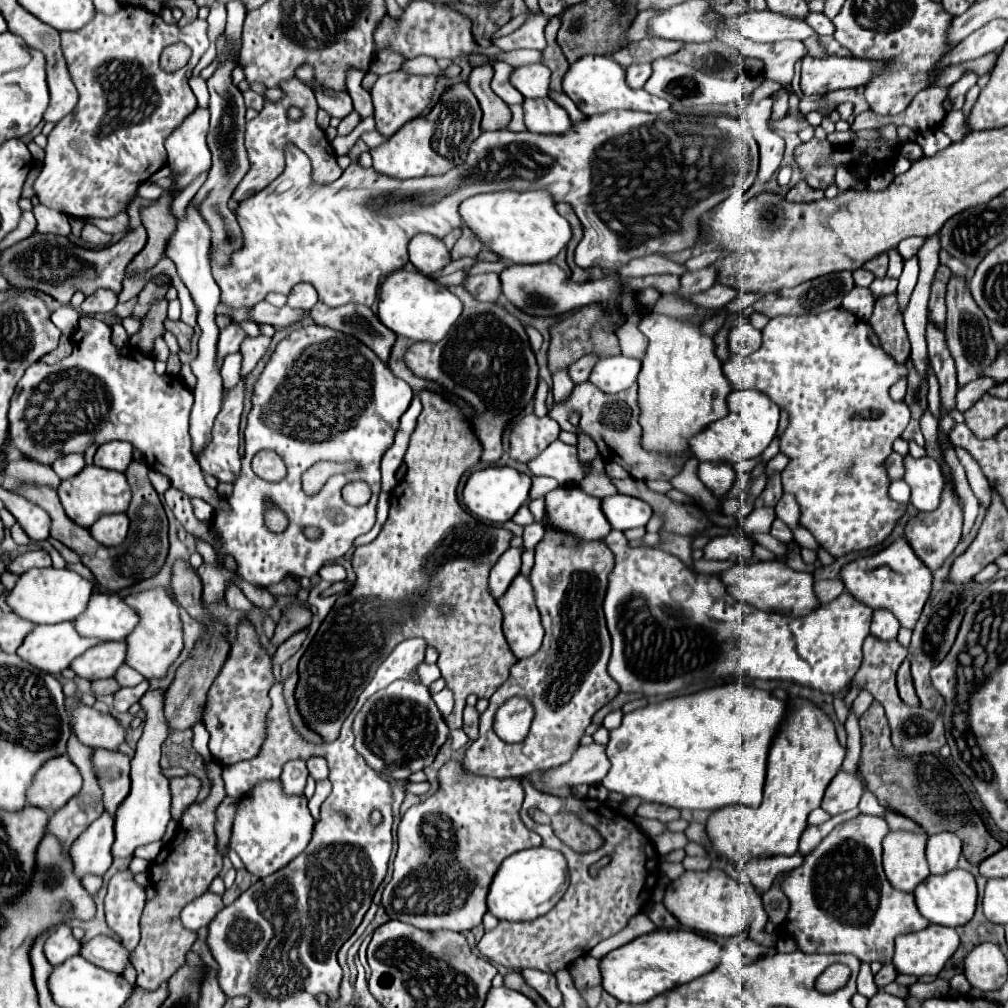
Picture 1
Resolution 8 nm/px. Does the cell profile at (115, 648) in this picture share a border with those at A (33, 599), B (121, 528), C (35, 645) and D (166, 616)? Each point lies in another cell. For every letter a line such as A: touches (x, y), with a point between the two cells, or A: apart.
A: apart
B: apart
C: touches (83, 652)
D: touches (126, 652)

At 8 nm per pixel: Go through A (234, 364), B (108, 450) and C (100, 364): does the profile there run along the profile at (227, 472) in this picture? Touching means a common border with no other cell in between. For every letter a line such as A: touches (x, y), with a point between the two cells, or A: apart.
A: touches (233, 388)
B: apart
C: touches (200, 466)

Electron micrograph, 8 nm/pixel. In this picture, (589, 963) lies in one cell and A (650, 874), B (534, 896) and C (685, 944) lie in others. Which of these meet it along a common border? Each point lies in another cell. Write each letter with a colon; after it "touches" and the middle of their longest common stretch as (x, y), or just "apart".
A: touches (578, 958)
B: apart
C: touches (600, 972)

